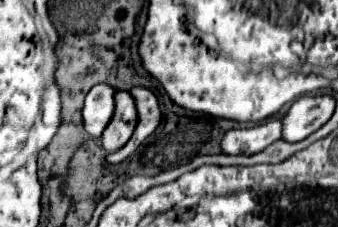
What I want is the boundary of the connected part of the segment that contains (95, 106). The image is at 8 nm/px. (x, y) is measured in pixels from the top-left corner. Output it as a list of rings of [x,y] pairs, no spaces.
[[[94,85],[84,101],[82,109],[82,119],[84,119],[84,129],[92,137],[100,137],[102,131],[106,129],[110,117],[114,111],[114,89],[108,85]]]

